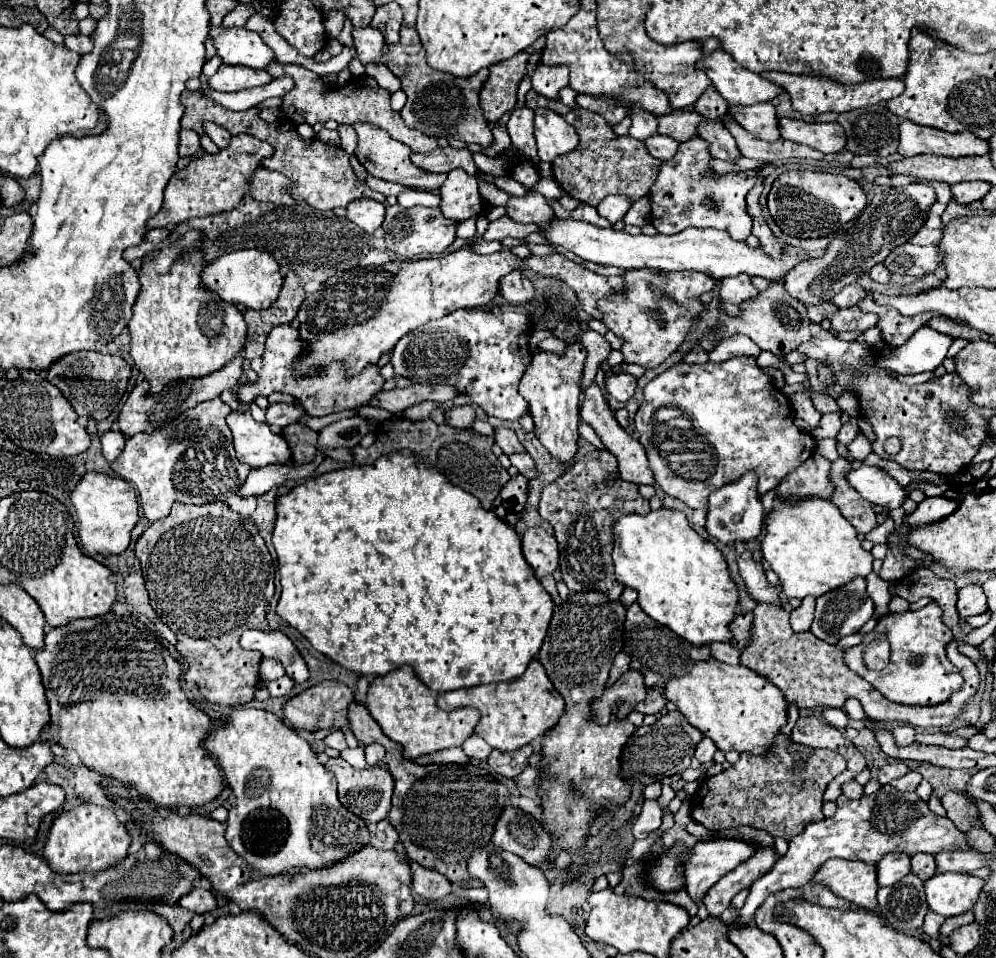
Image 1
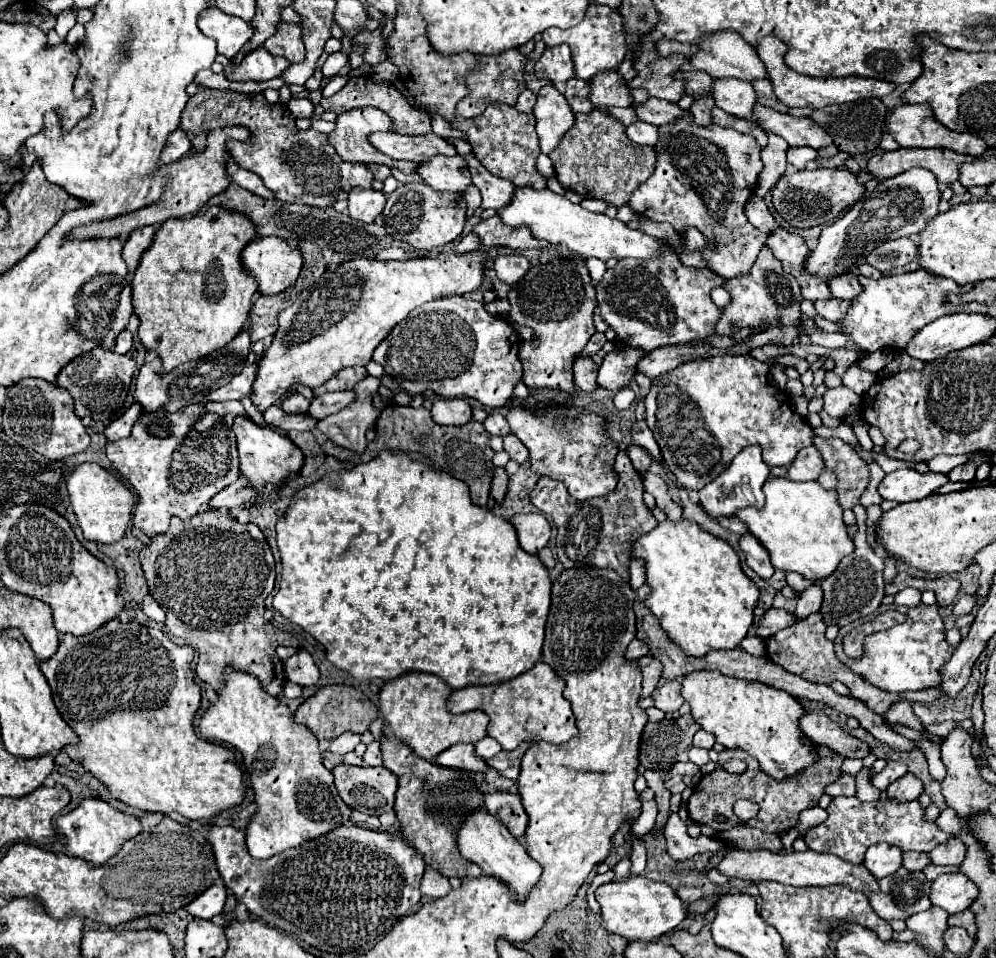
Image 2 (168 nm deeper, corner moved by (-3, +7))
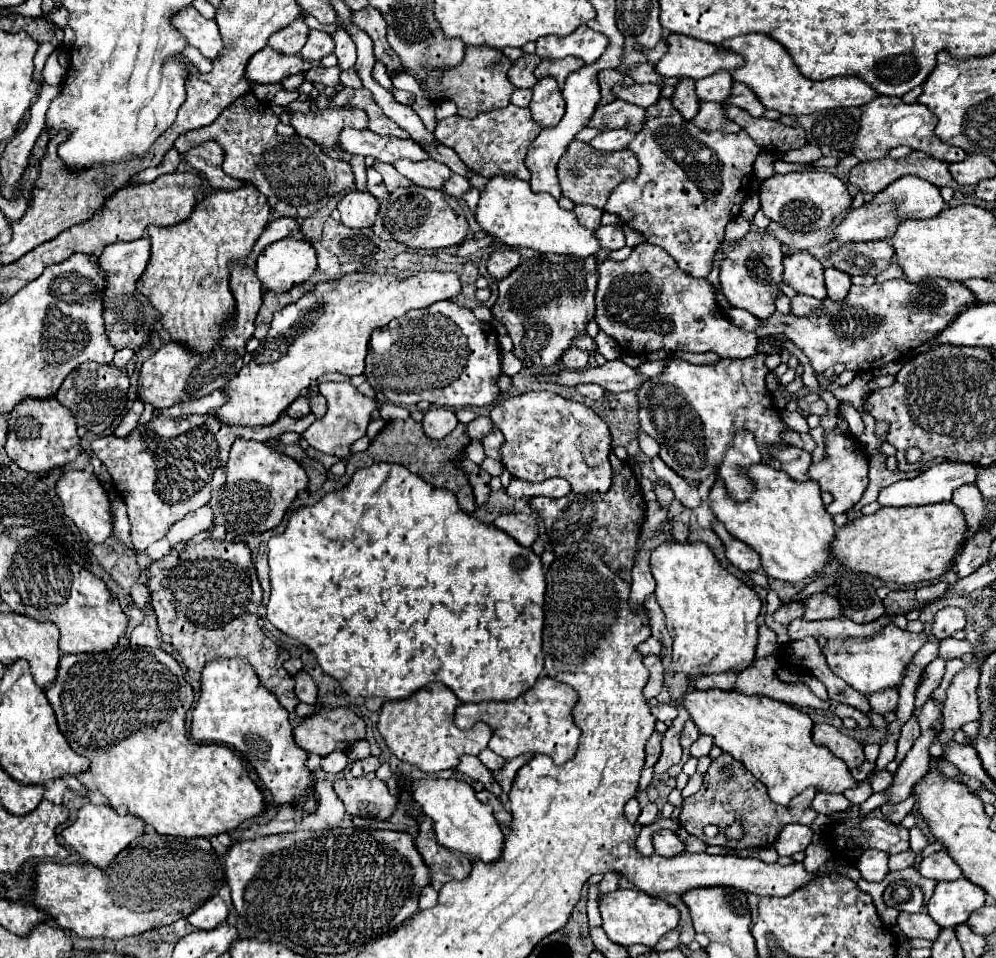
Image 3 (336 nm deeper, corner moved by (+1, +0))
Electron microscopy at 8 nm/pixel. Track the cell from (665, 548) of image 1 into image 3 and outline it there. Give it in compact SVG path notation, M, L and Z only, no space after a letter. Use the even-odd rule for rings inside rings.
M662 542L658 548L652 550L650 556L650 570L656 580L656 602L660 604L666 628L674 638L672 644L672 668L676 672L684 672L688 676L696 674L720 674L726 670L744 670L756 654L756 640L758 640L758 624L756 618L760 614L760 598L758 594L748 588L742 580L730 574L726 568L720 566L712 548L704 542Z

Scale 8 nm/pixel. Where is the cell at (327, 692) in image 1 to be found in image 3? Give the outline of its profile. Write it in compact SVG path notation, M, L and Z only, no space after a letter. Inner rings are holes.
M336 706L324 708L300 720L294 728L296 744L318 756L328 756L334 750L348 750L350 744L366 738L366 724L354 710Z

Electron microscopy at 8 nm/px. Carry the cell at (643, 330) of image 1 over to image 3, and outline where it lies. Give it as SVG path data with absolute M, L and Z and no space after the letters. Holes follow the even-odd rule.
M642 242L624 262L606 260L598 268L600 280L596 288L596 316L600 330L614 338L620 348L634 354L648 354L654 350L682 350L682 352L716 352L722 358L748 358L756 354L758 336L754 332L744 332L734 326L722 312L716 302L716 288L708 280L690 278L690 274L682 272L676 260L666 254L660 246Z

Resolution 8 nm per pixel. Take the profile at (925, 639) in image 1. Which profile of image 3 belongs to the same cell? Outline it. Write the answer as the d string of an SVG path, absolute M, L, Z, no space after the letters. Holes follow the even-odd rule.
M886 624L872 636L866 638L830 638L824 646L824 656L828 666L836 676L856 688L860 694L870 696L874 692L882 692L888 688L898 688L904 680L904 670L912 662L914 654L928 642L928 634L914 634L910 630L902 630L896 624Z

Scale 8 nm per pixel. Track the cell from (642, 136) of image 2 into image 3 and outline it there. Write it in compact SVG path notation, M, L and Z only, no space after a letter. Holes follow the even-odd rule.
M604 130L592 142L594 142L594 148L598 148L598 150L616 152L616 150L626 150L626 146L632 140L634 140L634 134L628 130Z

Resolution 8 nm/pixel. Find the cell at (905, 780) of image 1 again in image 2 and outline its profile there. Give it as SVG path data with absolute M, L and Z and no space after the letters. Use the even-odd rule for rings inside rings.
M906 773L904 777L900 777L898 781L894 781L890 787L888 787L888 797L890 799L896 799L900 803L904 801L914 801L920 797L920 793L924 791L922 787L922 781L916 779L912 773Z

